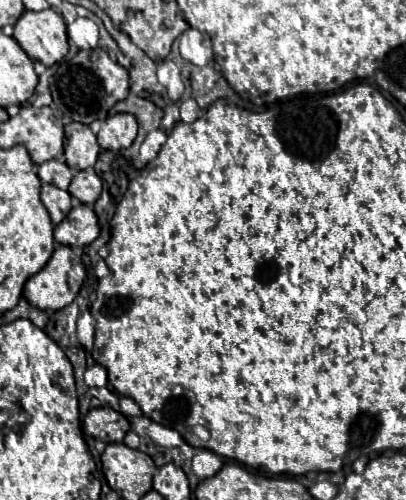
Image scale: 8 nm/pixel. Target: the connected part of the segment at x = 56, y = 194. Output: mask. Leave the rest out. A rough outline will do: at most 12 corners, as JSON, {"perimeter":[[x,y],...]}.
{"perimeter":[[42,184],[42,204],[54,224],[72,208],[72,196]]}

